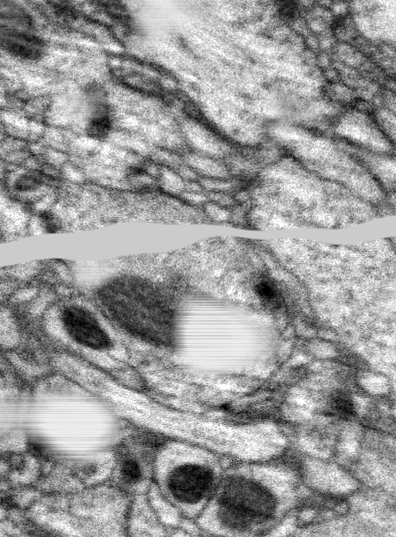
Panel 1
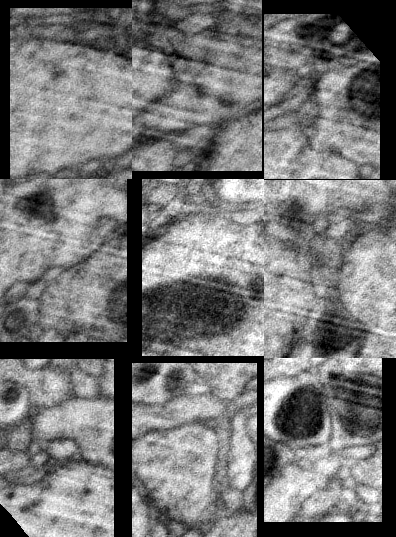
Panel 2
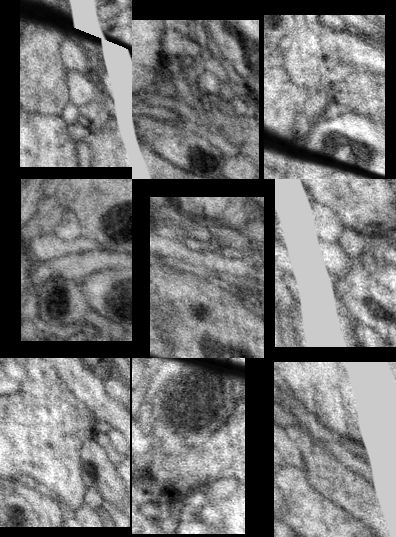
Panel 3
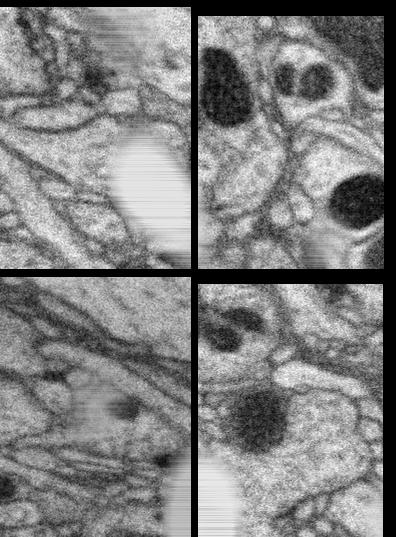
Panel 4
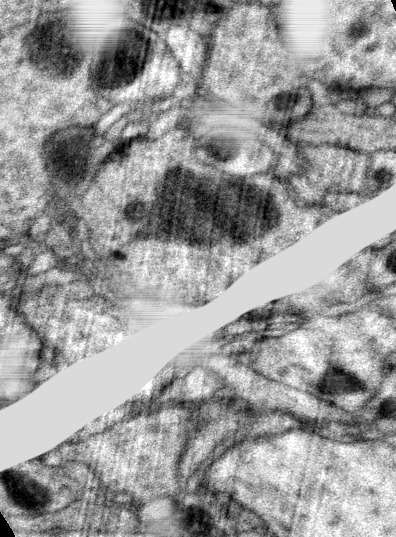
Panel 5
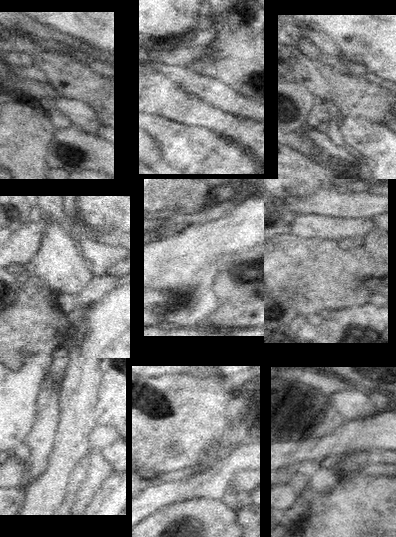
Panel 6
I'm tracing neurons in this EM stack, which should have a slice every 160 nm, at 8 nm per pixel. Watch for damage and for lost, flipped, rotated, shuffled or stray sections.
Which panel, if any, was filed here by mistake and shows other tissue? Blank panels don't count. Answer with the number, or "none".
none

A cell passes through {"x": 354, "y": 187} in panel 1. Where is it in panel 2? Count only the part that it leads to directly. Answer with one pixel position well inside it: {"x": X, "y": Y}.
{"x": 186, "y": 107}

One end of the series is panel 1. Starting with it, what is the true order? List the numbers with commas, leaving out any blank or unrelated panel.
1, 2, 5, 4, 3, 6

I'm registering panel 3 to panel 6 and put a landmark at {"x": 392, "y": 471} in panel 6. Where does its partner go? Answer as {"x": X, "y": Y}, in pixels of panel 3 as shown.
{"x": 62, "y": 123}

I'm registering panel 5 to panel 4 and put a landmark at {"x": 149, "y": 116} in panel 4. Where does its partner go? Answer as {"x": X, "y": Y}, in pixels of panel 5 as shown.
{"x": 139, "y": 503}

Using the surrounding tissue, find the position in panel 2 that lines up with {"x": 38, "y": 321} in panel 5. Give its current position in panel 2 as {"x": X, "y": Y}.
{"x": 300, "y": 166}

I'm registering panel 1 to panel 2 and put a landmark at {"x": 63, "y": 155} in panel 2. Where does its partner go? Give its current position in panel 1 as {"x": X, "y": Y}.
{"x": 164, "y": 53}

